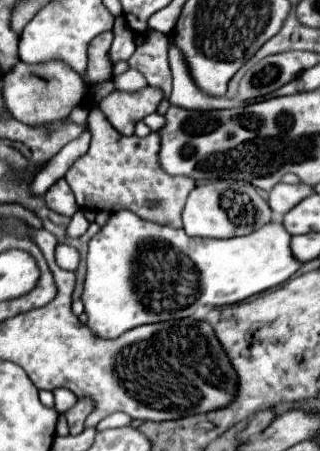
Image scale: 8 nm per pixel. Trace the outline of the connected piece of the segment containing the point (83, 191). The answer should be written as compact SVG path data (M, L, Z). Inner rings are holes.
M98 107L90 111L87 125L92 134L89 150L73 163L73 167L65 175L79 207L93 211L107 209L111 213L129 209L145 221L181 227L181 211L187 195L195 187L195 181L189 177L171 177L161 171L157 161L161 145L159 135L151 133L145 139L137 135L119 135L119 131L113 129ZM149 201L157 201L157 205L149 207Z

